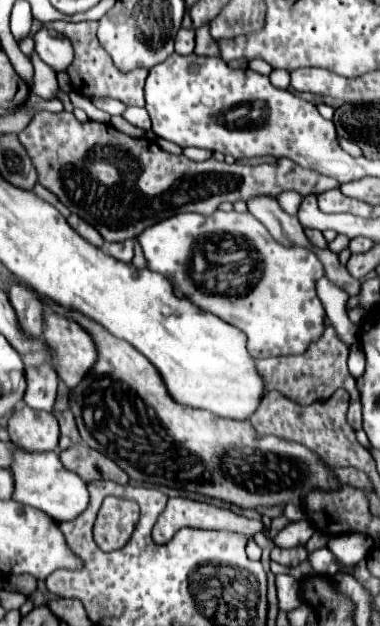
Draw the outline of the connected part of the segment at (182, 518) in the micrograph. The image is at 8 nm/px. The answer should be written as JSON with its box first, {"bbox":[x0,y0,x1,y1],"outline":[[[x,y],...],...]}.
{"bbox":[153,497,263,559],"outline":[[[171,497],[167,501],[167,507],[165,511],[159,515],[155,527],[153,527],[153,541],[155,543],[167,543],[177,529],[181,527],[195,527],[195,529],[227,529],[227,531],[239,531],[239,533],[245,533],[249,537],[249,543],[247,543],[247,555],[251,559],[261,559],[261,547],[253,541],[253,535],[257,531],[263,529],[263,523],[257,521],[257,519],[247,519],[243,515],[237,515],[229,509],[221,509],[217,505],[211,505],[211,503],[205,503],[205,501],[193,501],[193,499],[185,499],[185,497]]]}

